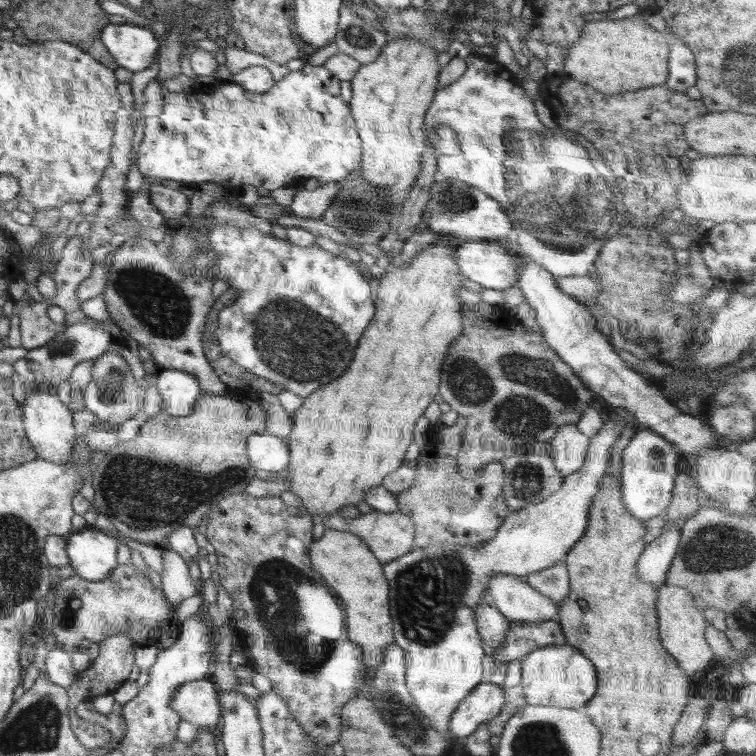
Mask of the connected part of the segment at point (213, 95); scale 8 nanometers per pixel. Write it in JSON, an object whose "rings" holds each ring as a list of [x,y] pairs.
{"rings":[[[306,62],[302,70],[298,72],[291,71],[282,81],[275,82],[271,89],[264,93],[252,93],[233,82],[218,80],[216,84],[212,85],[212,90],[198,87],[194,92],[188,94],[165,94],[164,100],[166,103],[161,114],[145,117],[144,137],[140,142],[140,146],[138,146],[138,170],[148,179],[155,179],[156,181],[161,179],[176,180],[194,188],[206,181],[214,182],[214,184],[222,185],[226,192],[240,189],[244,184],[252,184],[256,188],[263,186],[270,191],[286,186],[300,188],[310,178],[317,178],[320,183],[329,183],[348,177],[352,171],[357,172],[361,165],[362,146],[356,122],[352,114],[350,114],[350,106],[340,95],[340,84],[341,81],[336,76],[333,76],[324,65],[313,66]]]}

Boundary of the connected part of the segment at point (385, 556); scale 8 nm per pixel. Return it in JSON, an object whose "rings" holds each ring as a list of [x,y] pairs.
{"rings":[[[400,510],[397,512],[381,512],[374,511],[369,514],[360,515],[358,518],[348,519],[340,515],[329,515],[328,517],[320,517],[324,522],[326,530],[341,531],[354,534],[359,537],[368,549],[374,554],[374,557],[382,564],[393,562],[398,558],[403,557],[404,554],[411,552],[414,546],[415,529],[412,520],[406,515],[401,514]]]}

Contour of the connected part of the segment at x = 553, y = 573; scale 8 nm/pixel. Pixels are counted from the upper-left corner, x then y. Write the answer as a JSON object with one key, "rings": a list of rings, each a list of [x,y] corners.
{"rings":[[[564,558],[547,570],[528,575],[527,582],[534,590],[548,596],[550,601],[558,605],[569,592],[569,573]]]}

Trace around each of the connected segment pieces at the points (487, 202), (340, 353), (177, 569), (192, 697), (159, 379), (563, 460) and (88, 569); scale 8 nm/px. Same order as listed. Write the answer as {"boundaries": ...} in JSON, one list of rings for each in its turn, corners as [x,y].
{"boundaries":[[[[440,172],[430,189],[430,198],[426,201],[421,220],[428,222],[428,229],[444,236],[462,237],[470,240],[506,242],[512,228],[502,205],[494,198],[484,194],[482,189],[468,185],[456,178],[443,177]]],[[[216,225],[204,236],[216,254],[216,263],[202,271],[211,273],[212,280],[224,280],[238,293],[236,302],[218,315],[218,342],[221,351],[237,365],[276,383],[284,392],[304,398],[324,384],[346,372],[354,358],[354,350],[362,332],[374,316],[375,302],[371,298],[368,280],[357,263],[322,249],[316,242],[306,247],[276,236],[263,234],[255,227],[238,229],[232,225]]],[[[165,547],[163,554],[164,570],[160,575],[163,598],[168,601],[168,609],[174,611],[180,602],[196,594],[196,584],[189,574],[189,564],[180,554]]],[[[209,674],[200,680],[186,682],[178,687],[170,700],[170,707],[196,727],[217,733],[221,722],[218,687]]],[[[160,369],[154,383],[162,396],[162,409],[172,417],[187,417],[194,410],[194,403],[202,395],[198,380],[176,369]]],[[[576,424],[560,426],[550,442],[553,464],[564,477],[576,472],[584,463],[590,438]]],[[[84,528],[66,536],[66,555],[76,576],[88,581],[104,580],[117,568],[119,541],[98,529]]]]}

